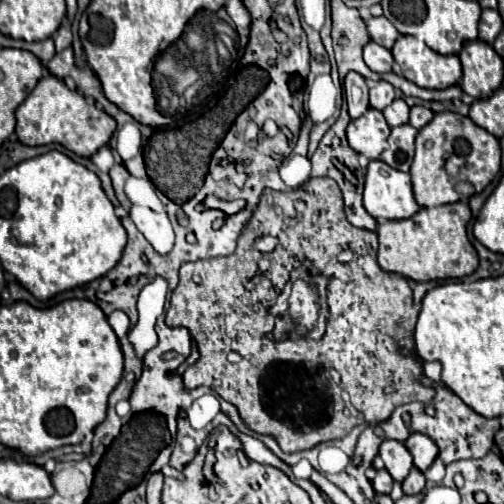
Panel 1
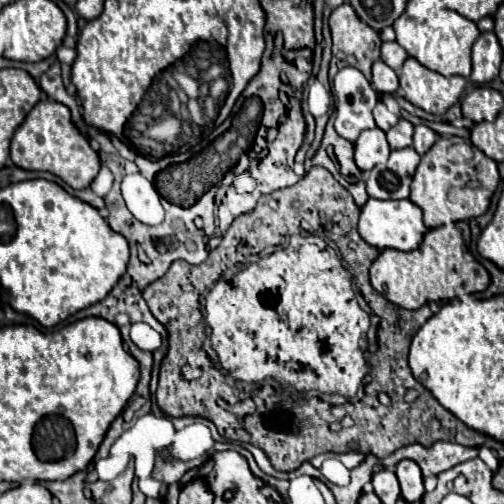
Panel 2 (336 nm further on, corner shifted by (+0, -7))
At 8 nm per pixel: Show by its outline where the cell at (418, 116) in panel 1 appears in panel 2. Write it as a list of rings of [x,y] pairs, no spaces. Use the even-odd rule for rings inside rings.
[[[419,124],[415,126],[415,134],[413,134],[413,148],[419,152],[419,154],[425,154],[437,140],[437,134],[425,126],[425,124]]]

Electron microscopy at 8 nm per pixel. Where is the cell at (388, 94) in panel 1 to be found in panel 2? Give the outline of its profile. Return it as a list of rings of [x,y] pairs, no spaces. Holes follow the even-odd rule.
[[[381,100],[377,102],[377,106],[375,106],[375,110],[373,110],[373,118],[375,118],[377,126],[379,126],[381,130],[385,130],[385,132],[387,132],[391,126],[395,126],[397,120],[399,120],[399,116],[393,114],[393,112],[389,112],[387,106],[385,106]]]

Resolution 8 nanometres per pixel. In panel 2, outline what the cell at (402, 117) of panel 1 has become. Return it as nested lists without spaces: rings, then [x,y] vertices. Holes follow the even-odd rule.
[[[403,118],[387,132],[387,140],[389,140],[389,146],[393,150],[411,146],[411,136],[413,136],[413,124],[409,120],[403,120]]]

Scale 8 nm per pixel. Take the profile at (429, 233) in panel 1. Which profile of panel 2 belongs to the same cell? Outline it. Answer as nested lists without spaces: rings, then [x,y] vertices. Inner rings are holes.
[[[461,222],[459,226],[455,224],[455,226],[431,228],[417,250],[411,252],[401,252],[393,248],[381,250],[377,260],[371,264],[371,284],[389,302],[409,310],[415,310],[431,300],[437,302],[447,296],[481,292],[489,286],[489,272],[473,258],[473,254],[469,252],[469,242],[471,234],[467,222]],[[443,288],[453,290],[445,294],[447,290]]]

